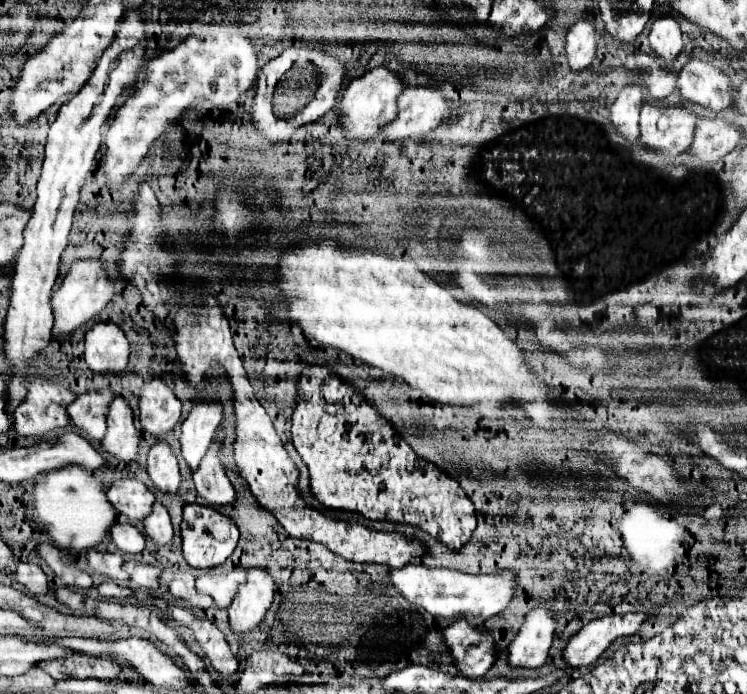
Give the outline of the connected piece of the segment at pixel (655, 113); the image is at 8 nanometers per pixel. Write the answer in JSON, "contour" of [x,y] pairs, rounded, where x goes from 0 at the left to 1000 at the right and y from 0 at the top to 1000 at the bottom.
{"contour":[[[863,151],[858,157],[855,206],[874,218],[912,220],[928,203],[930,174],[933,169],[917,154]]]}

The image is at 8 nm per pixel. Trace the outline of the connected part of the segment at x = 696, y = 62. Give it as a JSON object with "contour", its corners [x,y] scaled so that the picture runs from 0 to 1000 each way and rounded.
{"contour":[[[930,79],[914,97],[906,114],[906,131],[920,151],[938,151],[952,160],[968,160],[979,151],[979,111]]]}

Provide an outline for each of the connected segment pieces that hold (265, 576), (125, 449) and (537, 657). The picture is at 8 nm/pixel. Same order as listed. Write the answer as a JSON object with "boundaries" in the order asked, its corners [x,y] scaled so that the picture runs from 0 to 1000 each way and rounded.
{"boundaries":[[[[352,817],[333,823],[331,837],[315,857],[315,895],[307,889],[312,909],[333,909],[344,903],[368,860],[368,834]]],[[[154,572],[146,581],[143,624],[135,644],[165,667],[181,664],[186,656],[186,624],[178,610],[178,589],[165,572]]],[[[727,872],[714,875],[695,912],[681,929],[681,958],[687,964],[722,964],[735,947],[740,915],[746,906],[743,880]]]]}

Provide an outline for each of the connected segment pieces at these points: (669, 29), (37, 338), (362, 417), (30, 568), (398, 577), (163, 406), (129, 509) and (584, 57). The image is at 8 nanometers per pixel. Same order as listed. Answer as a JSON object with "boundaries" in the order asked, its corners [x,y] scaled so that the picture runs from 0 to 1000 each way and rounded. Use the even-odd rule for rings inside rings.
{"boundaries":[[[[901,22],[880,24],[869,45],[869,65],[874,76],[890,88],[890,94],[898,94],[898,88],[914,73],[909,30]]],[[[170,16],[170,27],[162,33],[159,56],[154,56],[154,68],[146,68],[130,99],[122,108],[122,120],[100,137],[90,151],[84,151],[76,163],[76,171],[68,177],[63,209],[60,209],[60,232],[55,241],[55,255],[50,264],[50,293],[41,310],[41,318],[33,330],[33,353],[20,379],[17,416],[15,416],[15,439],[7,460],[7,497],[4,506],[9,517],[25,532],[12,540],[12,589],[20,589],[33,566],[36,566],[36,540],[33,526],[44,520],[68,491],[71,474],[71,448],[68,448],[68,419],[79,399],[79,376],[82,365],[92,350],[92,333],[98,321],[98,307],[106,295],[106,275],[111,269],[114,252],[122,246],[127,235],[127,218],[135,212],[135,183],[143,177],[151,154],[159,148],[159,140],[170,125],[181,125],[183,102],[191,97],[191,79],[197,68],[197,56],[191,50],[194,33],[189,30],[189,16]]],[[[411,526],[398,549],[398,581],[403,578],[438,578],[451,584],[430,584],[427,592],[395,595],[392,604],[392,641],[414,673],[416,705],[427,725],[443,733],[475,736],[491,748],[510,748],[526,754],[548,754],[564,759],[601,791],[617,791],[639,759],[636,731],[617,705],[614,693],[590,679],[582,667],[558,661],[550,667],[545,656],[529,650],[529,621],[518,618],[518,607],[510,604],[489,575],[467,575],[467,555],[440,529]],[[497,664],[507,667],[507,676],[497,679]]],[[[28,811],[23,817],[23,837],[33,843],[44,857],[63,857],[66,852],[66,834],[58,826],[58,820],[47,811]]],[[[542,814],[539,820],[521,823],[521,834],[539,854],[542,863],[564,878],[572,878],[582,889],[596,889],[604,895],[628,892],[631,898],[649,895],[671,883],[687,863],[692,852],[689,826],[681,820],[663,823],[655,829],[625,829],[606,820],[574,820],[566,814]]],[[[207,540],[186,563],[186,607],[194,624],[216,630],[226,624],[242,601],[242,578],[221,555],[216,540]]],[[[159,690],[143,707],[149,728],[170,742],[175,751],[191,751],[202,739],[202,728],[207,725],[207,710],[183,690]]],[[[778,27],[759,45],[756,76],[759,76],[759,97],[764,102],[772,105],[791,97],[797,85],[799,56],[802,56],[802,48],[797,45],[797,36],[791,27]]]]}

